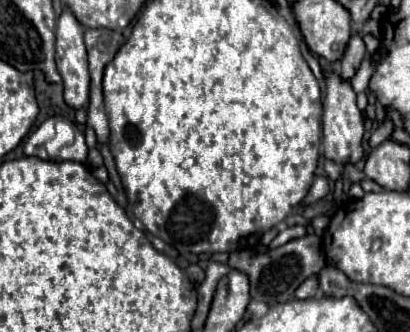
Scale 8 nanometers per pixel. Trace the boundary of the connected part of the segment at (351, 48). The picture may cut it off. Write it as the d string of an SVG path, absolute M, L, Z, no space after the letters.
M353 34L349 44L347 44L347 50L341 58L341 70L339 70L339 76L343 80L351 80L351 76L355 76L361 60L365 58L365 44L361 40L359 34Z

